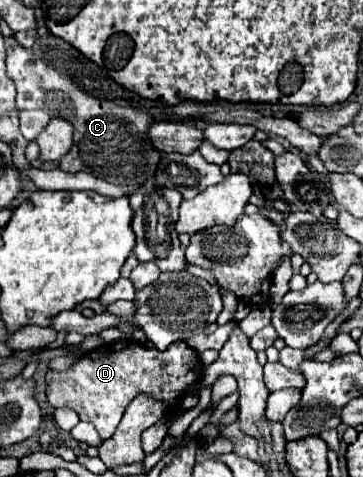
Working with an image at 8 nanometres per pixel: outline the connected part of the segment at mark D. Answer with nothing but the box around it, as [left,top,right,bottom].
[46,340,204,440]

